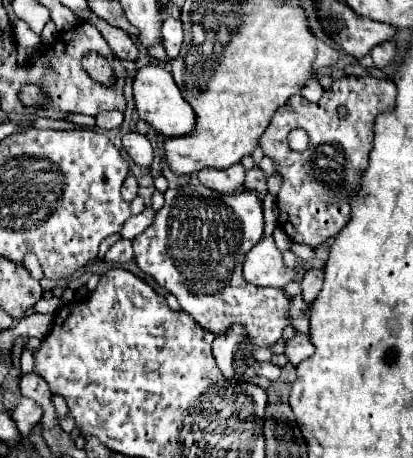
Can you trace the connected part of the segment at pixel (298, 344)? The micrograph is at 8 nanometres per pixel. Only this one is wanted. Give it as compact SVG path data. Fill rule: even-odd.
M296 334L294 338L286 340L284 354L290 360L290 364L294 364L294 366L298 366L308 356L312 356L312 352L314 352L314 348L312 348L312 342L308 340L306 334Z

